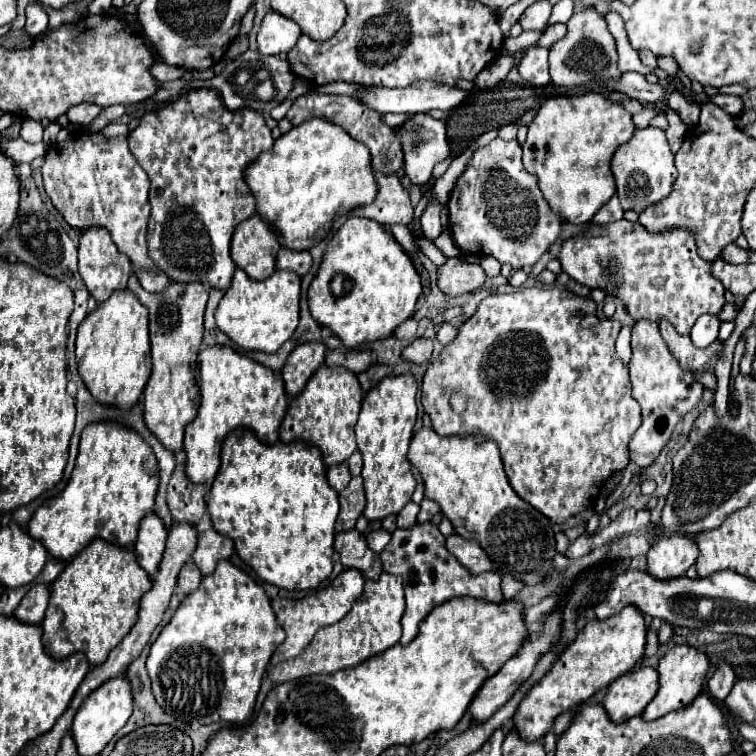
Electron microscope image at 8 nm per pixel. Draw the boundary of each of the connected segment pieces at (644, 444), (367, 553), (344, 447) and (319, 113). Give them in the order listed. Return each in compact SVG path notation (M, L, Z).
M642 320L632 326L632 360L628 366L632 380L632 396L642 406L642 424L628 446L630 460L638 466L648 466L670 442L672 430L680 422L680 418L698 406L704 388L672 356L668 344L660 336L656 322Z
M358 530L340 532L336 534L334 548L340 554L340 562L344 568L354 568L362 572L366 580L378 580L382 574L382 562L380 556L368 548L364 534Z
M322 364L312 378L308 380L306 388L294 396L288 404L288 412L280 426L280 440L282 442L310 442L320 448L324 464L334 466L346 462L352 452L356 450L354 440L354 426L358 422L358 412L362 404L362 388L354 372L342 366L326 366Z
M306 92L294 100L290 106L286 118L292 122L292 126L298 126L310 118L322 118L336 126L340 126L344 132L348 132L356 142L362 142L370 154L372 154L372 168L374 172L382 174L394 174L398 168L402 168L402 140L398 138L398 128L388 126L382 120L380 112L370 110L362 100L356 100L354 96L338 96L338 94L320 94L320 92Z

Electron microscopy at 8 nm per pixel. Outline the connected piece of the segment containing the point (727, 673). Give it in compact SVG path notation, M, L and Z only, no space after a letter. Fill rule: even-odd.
M720 664L720 666L716 668L716 672L712 674L712 678L708 680L708 694L710 694L714 700L722 702L722 700L730 694L734 682L736 682L734 670L732 670L728 664Z

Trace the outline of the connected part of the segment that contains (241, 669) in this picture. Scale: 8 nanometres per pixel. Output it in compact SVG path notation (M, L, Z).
M220 560L216 570L202 578L200 588L180 602L172 620L162 628L160 636L150 646L146 668L156 702L166 714L186 724L212 724L220 720L234 724L246 722L254 710L262 674L284 636L286 634L278 626L270 608L270 598L262 586L258 586L244 570L232 566L228 560Z

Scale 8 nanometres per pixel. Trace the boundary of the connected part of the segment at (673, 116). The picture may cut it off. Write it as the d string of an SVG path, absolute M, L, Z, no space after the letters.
M666 110L665 114L668 116L668 122L670 122L670 128L665 131L665 135L671 152L675 155L680 149L685 138L686 126L685 124L682 124L680 116L678 116L674 110Z

